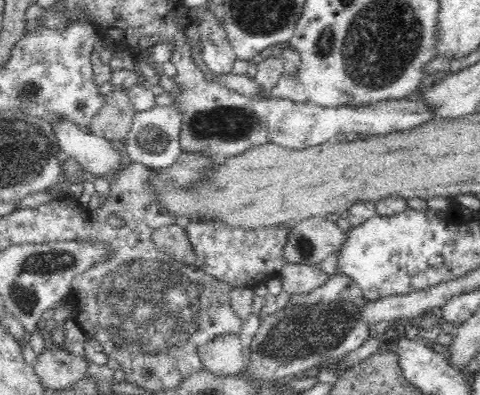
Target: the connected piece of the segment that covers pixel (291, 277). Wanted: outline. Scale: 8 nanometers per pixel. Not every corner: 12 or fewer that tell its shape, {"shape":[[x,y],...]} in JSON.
{"shape":[[290,263],[278,274],[288,294],[308,294],[330,280],[315,264]]}

